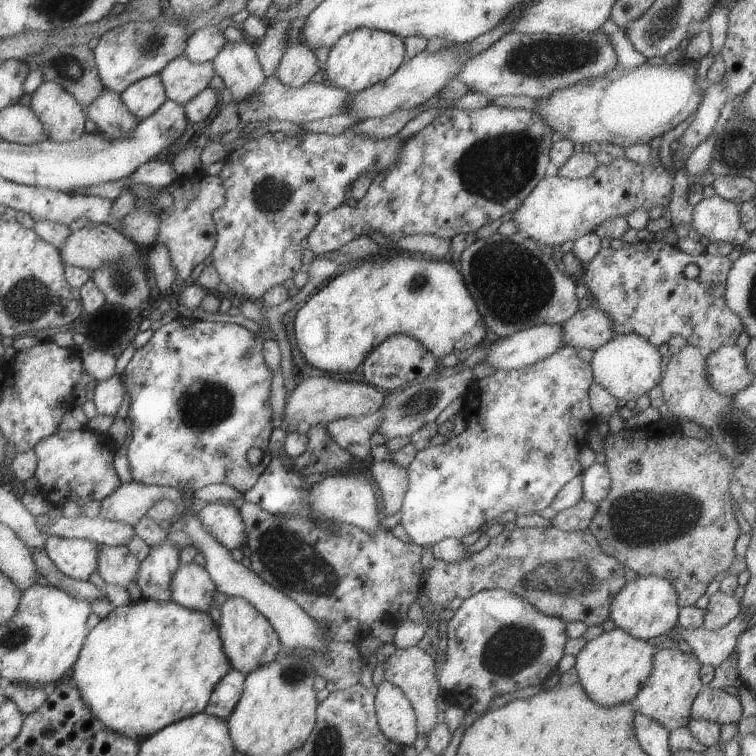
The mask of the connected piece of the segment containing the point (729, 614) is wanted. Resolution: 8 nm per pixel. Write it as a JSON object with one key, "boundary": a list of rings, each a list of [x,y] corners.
{"boundary":[[[720,590],[709,598],[709,604],[704,610],[706,616],[703,627],[706,630],[724,628],[740,614],[741,610],[742,604],[739,598],[733,594],[724,594]]]}

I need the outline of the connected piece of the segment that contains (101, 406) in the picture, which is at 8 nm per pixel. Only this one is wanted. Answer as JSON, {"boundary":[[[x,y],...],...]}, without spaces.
{"boundary":[[[114,374],[97,382],[93,401],[100,415],[116,416],[127,392],[121,381],[122,376]]]}

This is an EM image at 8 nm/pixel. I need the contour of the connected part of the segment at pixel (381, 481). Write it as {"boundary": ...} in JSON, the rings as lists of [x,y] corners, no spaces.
{"boundary":[[[390,460],[372,463],[370,468],[382,492],[386,516],[400,512],[408,488],[408,469]]]}

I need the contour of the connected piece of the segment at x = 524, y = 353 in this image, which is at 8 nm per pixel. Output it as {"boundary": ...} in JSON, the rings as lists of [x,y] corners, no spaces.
{"boundary":[[[534,325],[508,336],[508,338],[501,338],[496,342],[492,342],[489,348],[482,350],[485,355],[482,362],[492,366],[495,371],[511,371],[512,369],[524,368],[534,364],[538,360],[544,360],[546,356],[550,356],[553,352],[558,352],[564,345],[564,342],[562,342],[562,325]]]}

